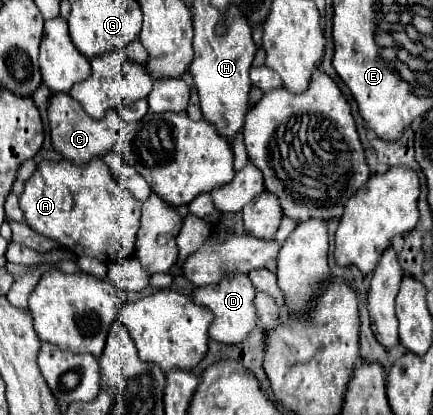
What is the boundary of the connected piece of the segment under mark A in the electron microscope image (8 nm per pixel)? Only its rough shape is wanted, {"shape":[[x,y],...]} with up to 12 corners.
{"shape":[[102,159],[42,161],[26,225],[106,265],[134,255],[142,203]]}

